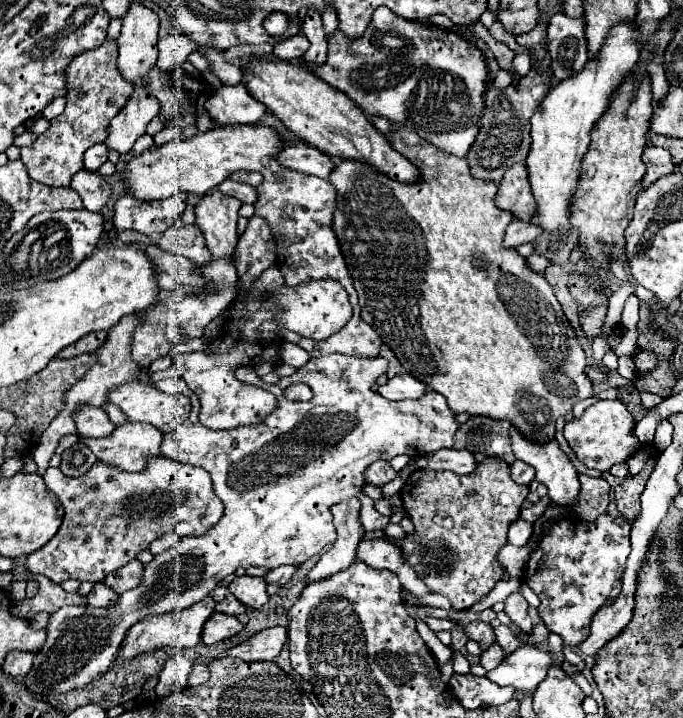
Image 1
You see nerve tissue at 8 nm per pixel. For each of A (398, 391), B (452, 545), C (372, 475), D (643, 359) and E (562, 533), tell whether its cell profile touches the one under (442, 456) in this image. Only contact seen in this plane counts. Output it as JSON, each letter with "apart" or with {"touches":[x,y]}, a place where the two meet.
{"A":"apart","B":{"touches":[449,470]},"C":"apart","D":"apart","E":"apart"}

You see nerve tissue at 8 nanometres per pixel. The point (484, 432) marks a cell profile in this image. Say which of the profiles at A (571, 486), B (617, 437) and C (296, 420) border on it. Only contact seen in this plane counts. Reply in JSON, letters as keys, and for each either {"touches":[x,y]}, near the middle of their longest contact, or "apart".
{"A":{"touches":[510,443]},"B":"apart","C":{"touches":[453,436]}}

